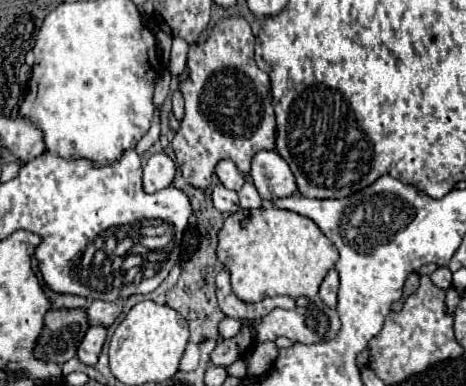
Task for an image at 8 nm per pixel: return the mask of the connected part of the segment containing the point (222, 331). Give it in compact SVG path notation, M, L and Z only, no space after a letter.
M223 319L221 323L219 323L219 337L221 339L231 339L233 335L237 335L237 331L241 329L241 321L237 321L237 319Z

